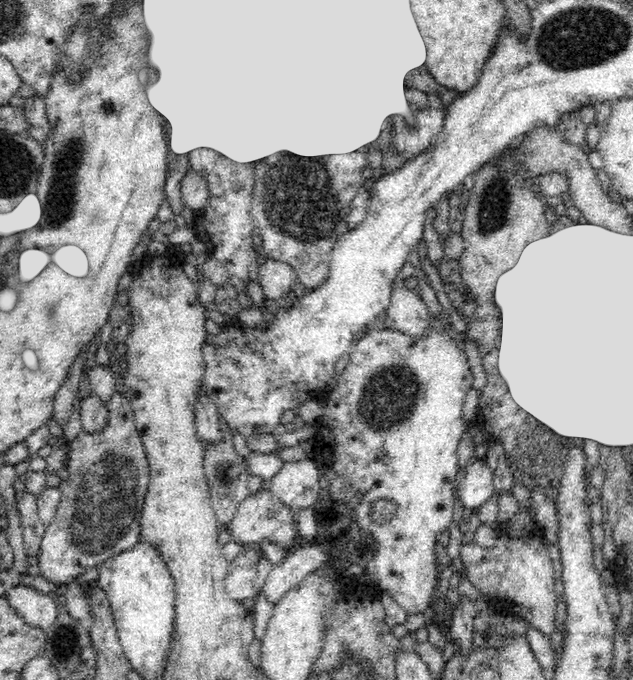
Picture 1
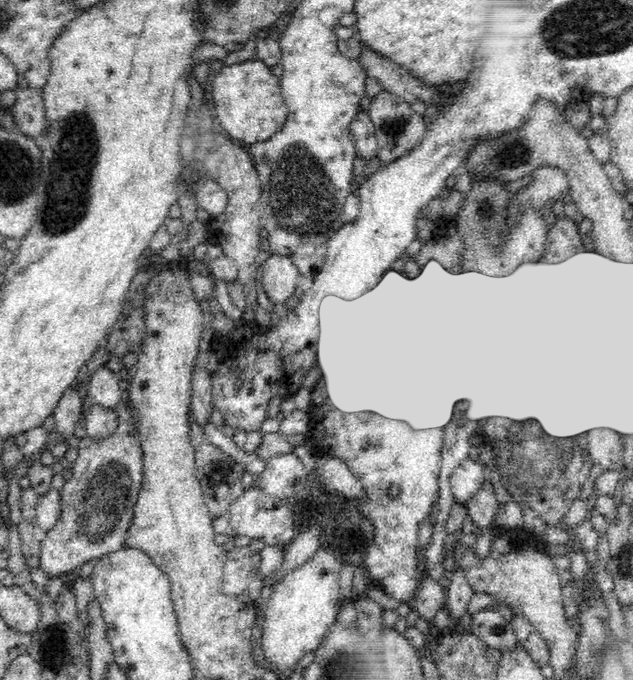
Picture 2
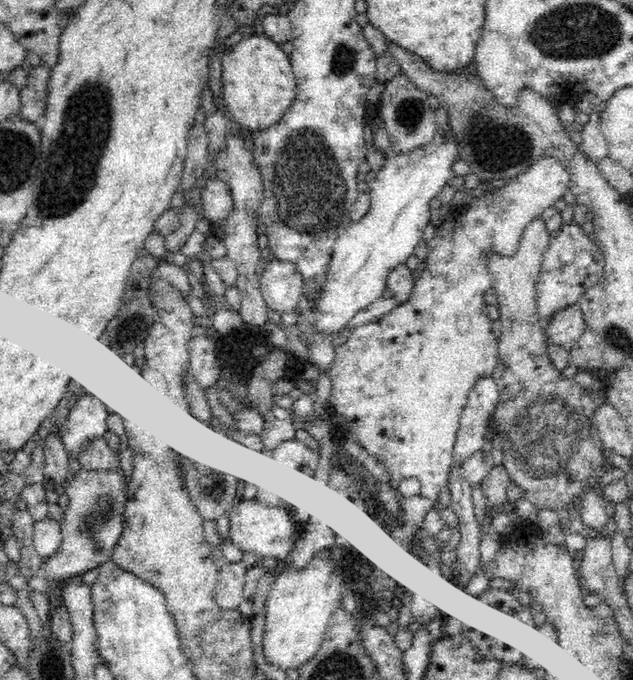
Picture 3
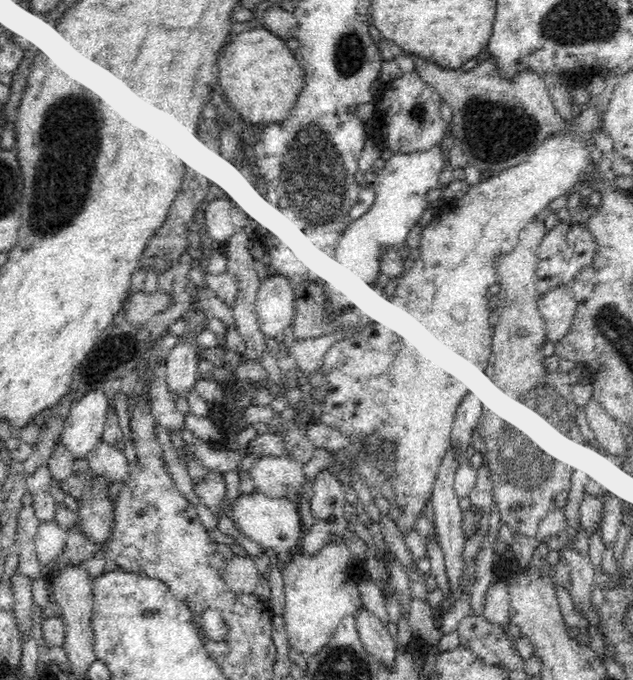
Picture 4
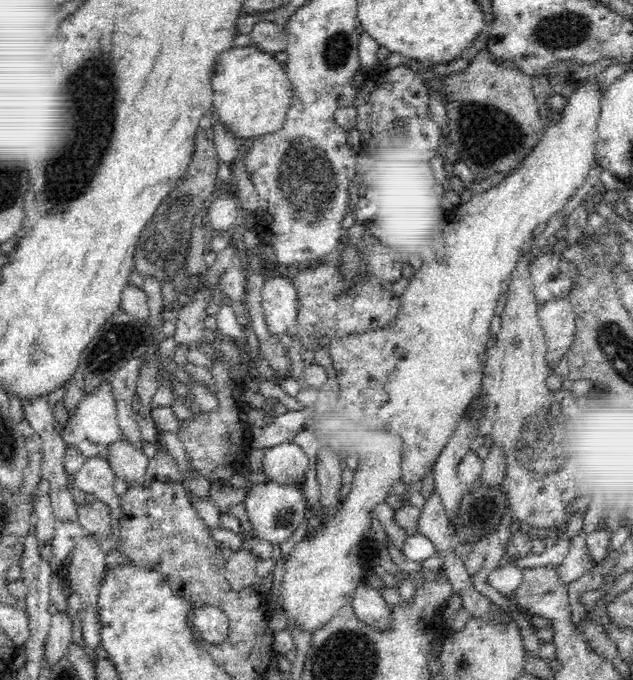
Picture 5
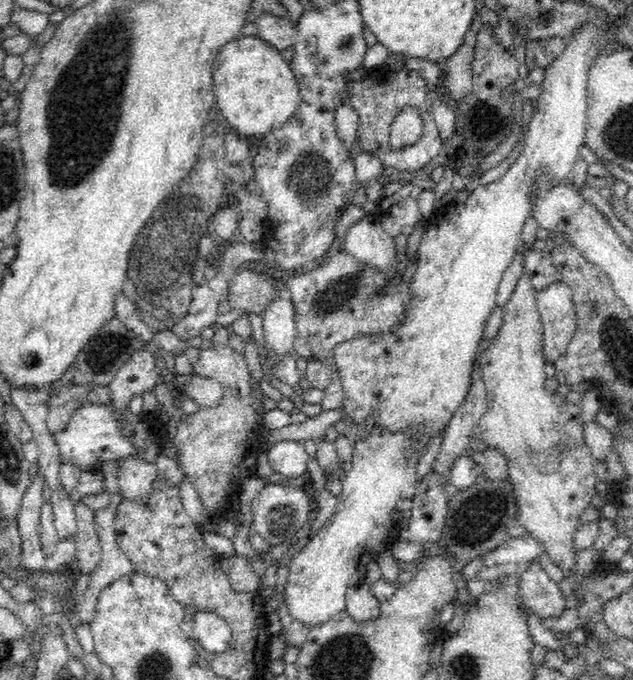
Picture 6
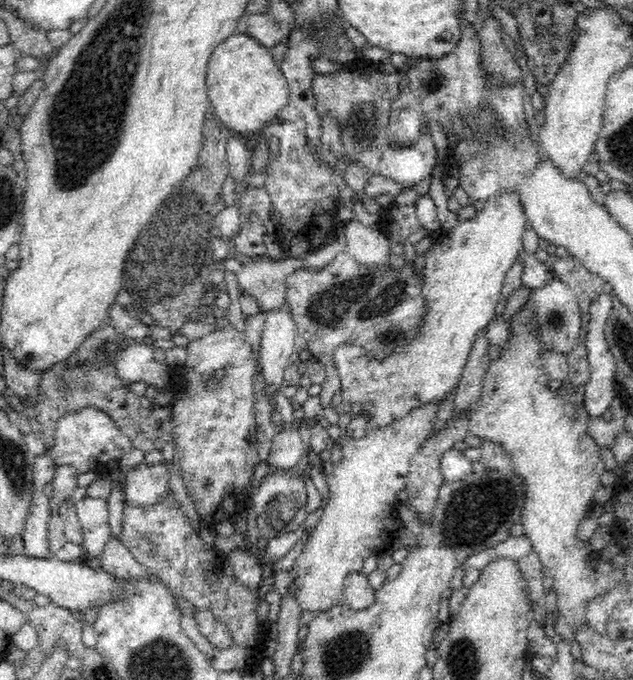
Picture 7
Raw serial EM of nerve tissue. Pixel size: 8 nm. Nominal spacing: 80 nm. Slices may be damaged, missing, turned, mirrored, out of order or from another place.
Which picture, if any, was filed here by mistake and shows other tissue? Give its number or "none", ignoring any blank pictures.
none

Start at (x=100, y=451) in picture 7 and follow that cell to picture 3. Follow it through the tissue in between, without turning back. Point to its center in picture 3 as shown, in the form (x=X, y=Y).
(x=87, y=420)

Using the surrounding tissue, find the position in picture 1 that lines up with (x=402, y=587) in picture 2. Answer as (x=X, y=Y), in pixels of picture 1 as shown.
(x=411, y=593)

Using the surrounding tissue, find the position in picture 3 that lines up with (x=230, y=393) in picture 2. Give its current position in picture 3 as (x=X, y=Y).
(x=234, y=382)

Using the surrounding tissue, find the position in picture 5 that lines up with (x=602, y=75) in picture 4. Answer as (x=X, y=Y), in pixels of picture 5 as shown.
(x=592, y=87)

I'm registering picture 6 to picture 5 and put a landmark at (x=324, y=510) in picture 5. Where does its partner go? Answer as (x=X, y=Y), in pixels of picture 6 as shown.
(x=322, y=513)

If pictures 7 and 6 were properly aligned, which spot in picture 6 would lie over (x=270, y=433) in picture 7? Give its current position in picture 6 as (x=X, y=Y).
(x=272, y=439)

